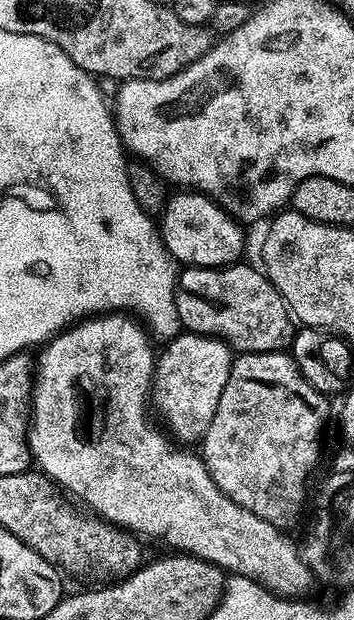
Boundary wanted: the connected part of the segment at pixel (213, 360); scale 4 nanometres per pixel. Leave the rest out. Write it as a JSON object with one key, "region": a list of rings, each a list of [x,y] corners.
{"region":[[[180,332],[166,343],[167,351],[155,359],[155,375],[149,380],[149,402],[163,417],[166,433],[176,443],[198,443],[217,412],[217,400],[229,380],[233,351],[220,338]]]}

